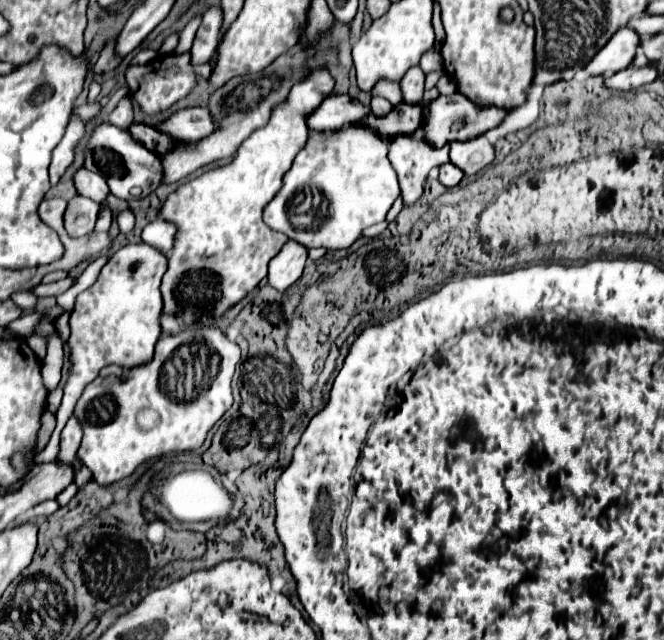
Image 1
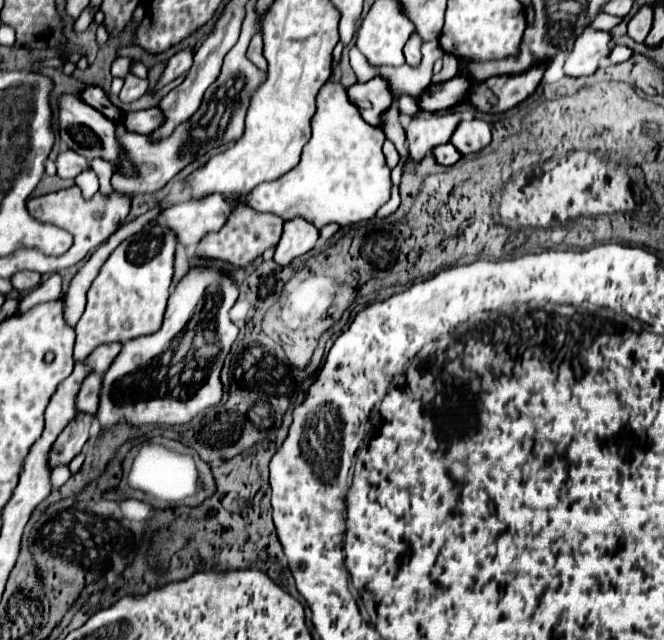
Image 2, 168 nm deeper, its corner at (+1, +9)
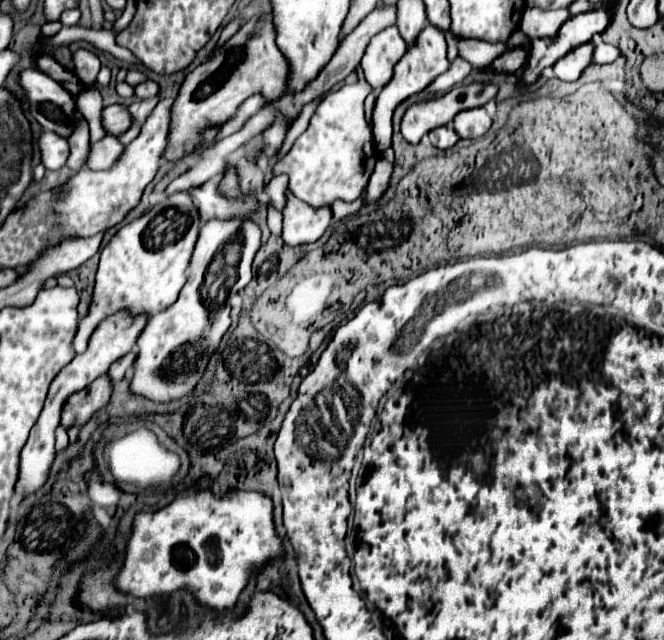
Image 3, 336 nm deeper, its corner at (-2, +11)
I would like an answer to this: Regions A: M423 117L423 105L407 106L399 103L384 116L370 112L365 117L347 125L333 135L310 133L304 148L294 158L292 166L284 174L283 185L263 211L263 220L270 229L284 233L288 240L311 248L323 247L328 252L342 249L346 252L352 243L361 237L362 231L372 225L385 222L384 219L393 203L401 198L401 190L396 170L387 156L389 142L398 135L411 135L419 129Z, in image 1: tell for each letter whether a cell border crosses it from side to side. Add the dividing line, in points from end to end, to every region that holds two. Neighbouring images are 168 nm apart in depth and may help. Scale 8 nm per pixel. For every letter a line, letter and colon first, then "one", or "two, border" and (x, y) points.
A: two, border (355, 125), (363, 125), (369, 128), (388, 142)

